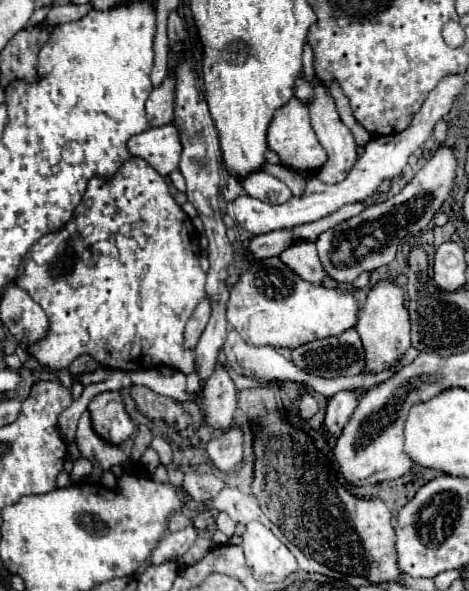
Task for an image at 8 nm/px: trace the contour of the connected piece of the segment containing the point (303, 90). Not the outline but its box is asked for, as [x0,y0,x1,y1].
[296,77,314,103]

